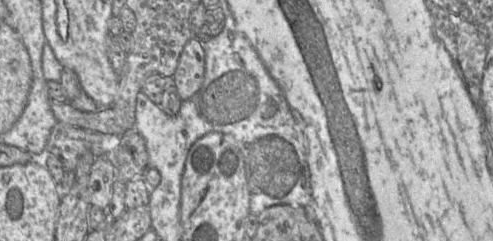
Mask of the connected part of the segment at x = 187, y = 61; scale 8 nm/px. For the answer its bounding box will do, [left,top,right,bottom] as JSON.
[173,36,205,98]

